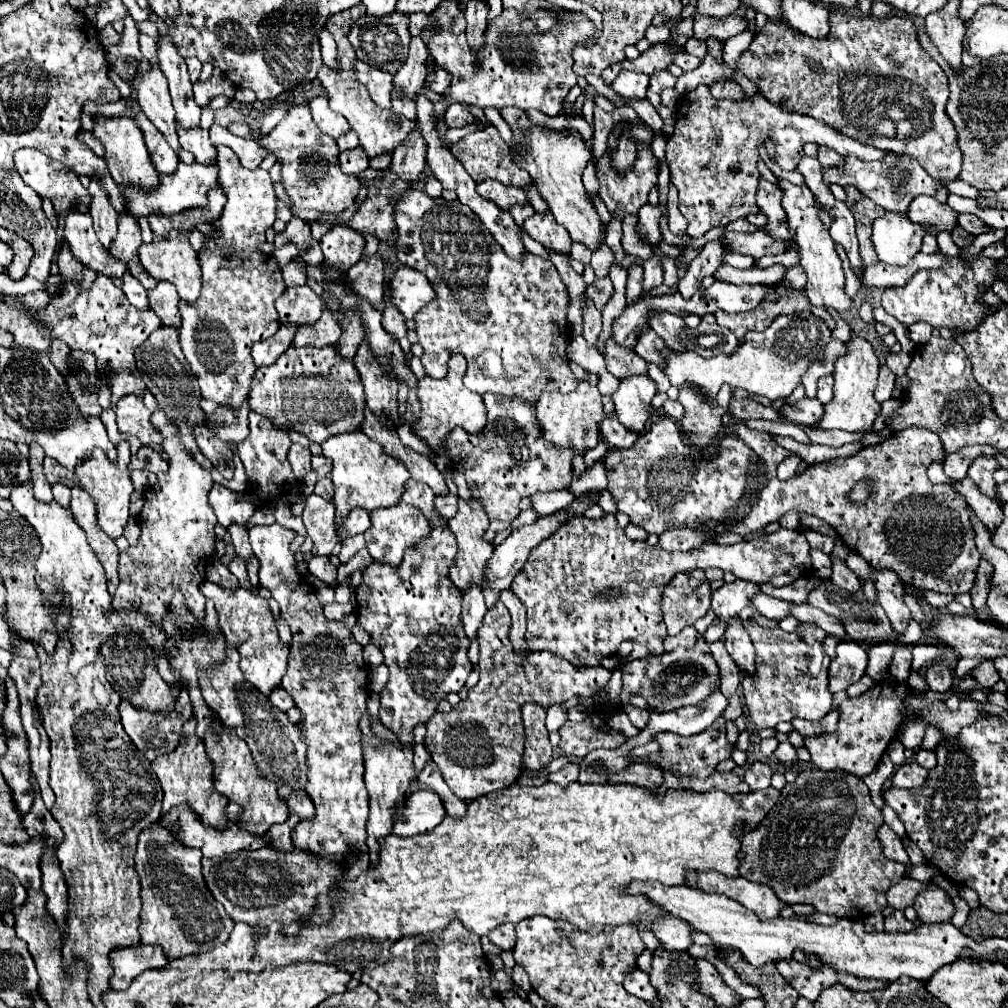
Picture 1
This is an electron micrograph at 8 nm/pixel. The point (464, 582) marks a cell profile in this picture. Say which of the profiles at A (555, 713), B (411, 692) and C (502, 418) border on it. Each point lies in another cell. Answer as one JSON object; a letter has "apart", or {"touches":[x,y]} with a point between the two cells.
{"A":"apart","B":{"touches":[454,562]},"C":{"touches":[487,517]}}

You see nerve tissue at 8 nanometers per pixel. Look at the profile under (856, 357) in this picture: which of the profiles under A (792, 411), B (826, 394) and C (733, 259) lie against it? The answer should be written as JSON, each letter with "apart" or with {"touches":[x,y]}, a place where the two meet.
{"A":{"touches":[821,418]},"B":{"touches":[833,390]},"C":"apart"}

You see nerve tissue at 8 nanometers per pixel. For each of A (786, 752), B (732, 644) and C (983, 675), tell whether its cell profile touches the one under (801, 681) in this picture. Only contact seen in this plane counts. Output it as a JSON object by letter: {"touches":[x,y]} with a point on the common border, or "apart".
{"A":"apart","B":{"touches":[753,647]},"C":"apart"}

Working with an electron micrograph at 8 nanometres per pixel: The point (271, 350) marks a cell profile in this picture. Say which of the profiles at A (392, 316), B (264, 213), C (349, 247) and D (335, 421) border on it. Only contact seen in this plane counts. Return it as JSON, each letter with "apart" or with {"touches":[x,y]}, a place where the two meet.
{"A":"apart","B":{"touches":[260,340]},"C":"apart","D":{"touches":[275,360]}}

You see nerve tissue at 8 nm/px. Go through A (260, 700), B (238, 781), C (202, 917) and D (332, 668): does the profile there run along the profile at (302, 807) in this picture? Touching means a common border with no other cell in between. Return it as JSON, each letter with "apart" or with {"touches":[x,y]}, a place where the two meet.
{"A":{"touches":[289,788]},"B":{"touches":[282,801]},"C":"apart","D":{"touches":[313,805]}}

